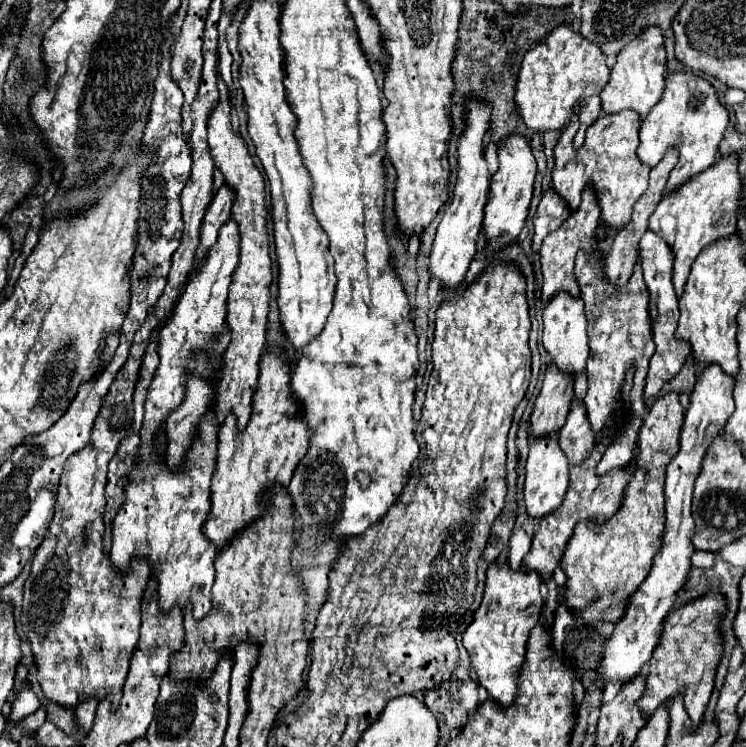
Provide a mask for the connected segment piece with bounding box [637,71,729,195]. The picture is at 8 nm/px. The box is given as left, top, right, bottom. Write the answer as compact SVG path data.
M667 71L663 97L641 123L641 131L639 131L641 145L637 149L637 155L645 165L655 167L671 145L679 147L679 163L671 171L671 177L667 181L665 187L665 195L667 195L669 191L685 183L689 177L705 171L715 163L717 149L723 139L727 123L729 123L729 111L719 101L717 89L707 79L687 71Z

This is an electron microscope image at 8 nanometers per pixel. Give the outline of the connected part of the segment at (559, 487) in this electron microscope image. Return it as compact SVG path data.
M557 435L553 437L535 437L531 441L531 451L527 459L527 477L525 477L525 505L531 517L545 517L561 505L561 499L569 487L569 459L561 451L557 443Z

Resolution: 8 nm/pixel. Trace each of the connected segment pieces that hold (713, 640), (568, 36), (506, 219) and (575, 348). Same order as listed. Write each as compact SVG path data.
M703 595L701 599L693 599L683 607L675 609L667 617L661 643L655 647L649 661L645 693L637 701L645 717L649 717L663 701L671 701L679 693L683 693L685 709L693 721L693 727L701 723L703 711L713 691L715 671L723 657L723 637L719 627L721 611L725 611L725 599L721 599L721 595Z
M567 23L555 27L541 43L533 45L533 51L527 51L525 61L521 63L515 101L525 125L533 131L563 129L573 115L573 105L583 99L579 111L581 127L575 137L575 147L579 149L585 139L587 127L601 115L601 91L609 81L611 69L605 63L601 47L573 31Z
M507 135L505 139L501 139L497 149L497 159L499 159L499 169L491 177L489 201L485 205L485 219L483 219L485 237L493 249L499 249L501 245L509 245L519 239L531 203L533 179L537 171L531 145L523 135Z
M553 295L553 299L549 299L549 303L543 307L543 345L561 371L573 375L585 371L589 345L587 345L587 321L581 299L569 299L569 295Z

